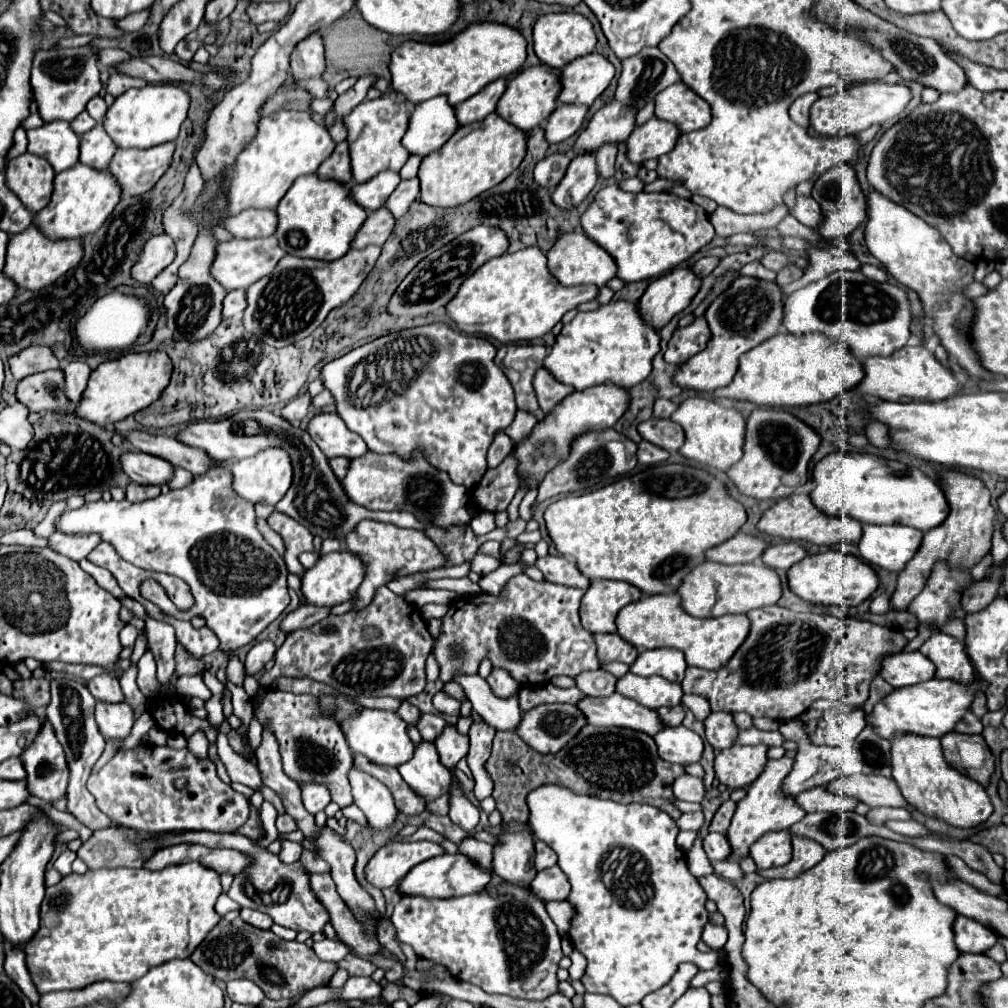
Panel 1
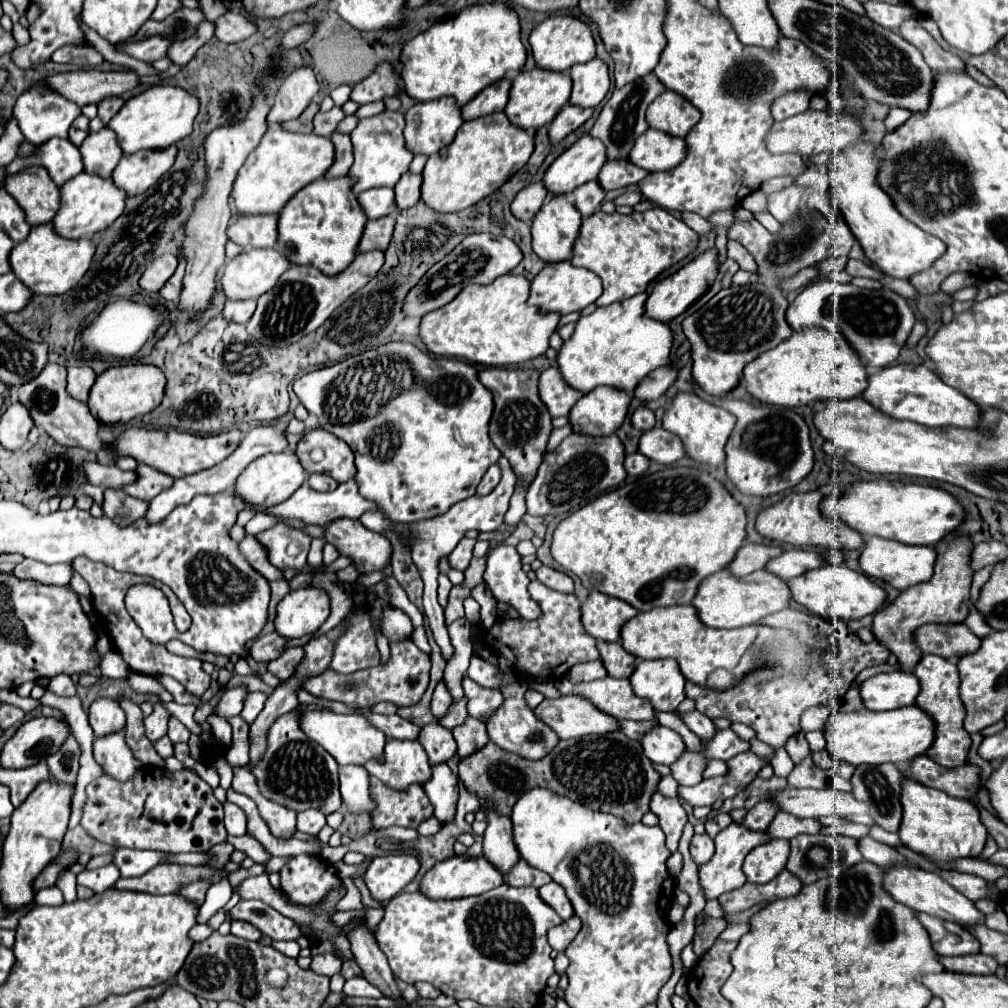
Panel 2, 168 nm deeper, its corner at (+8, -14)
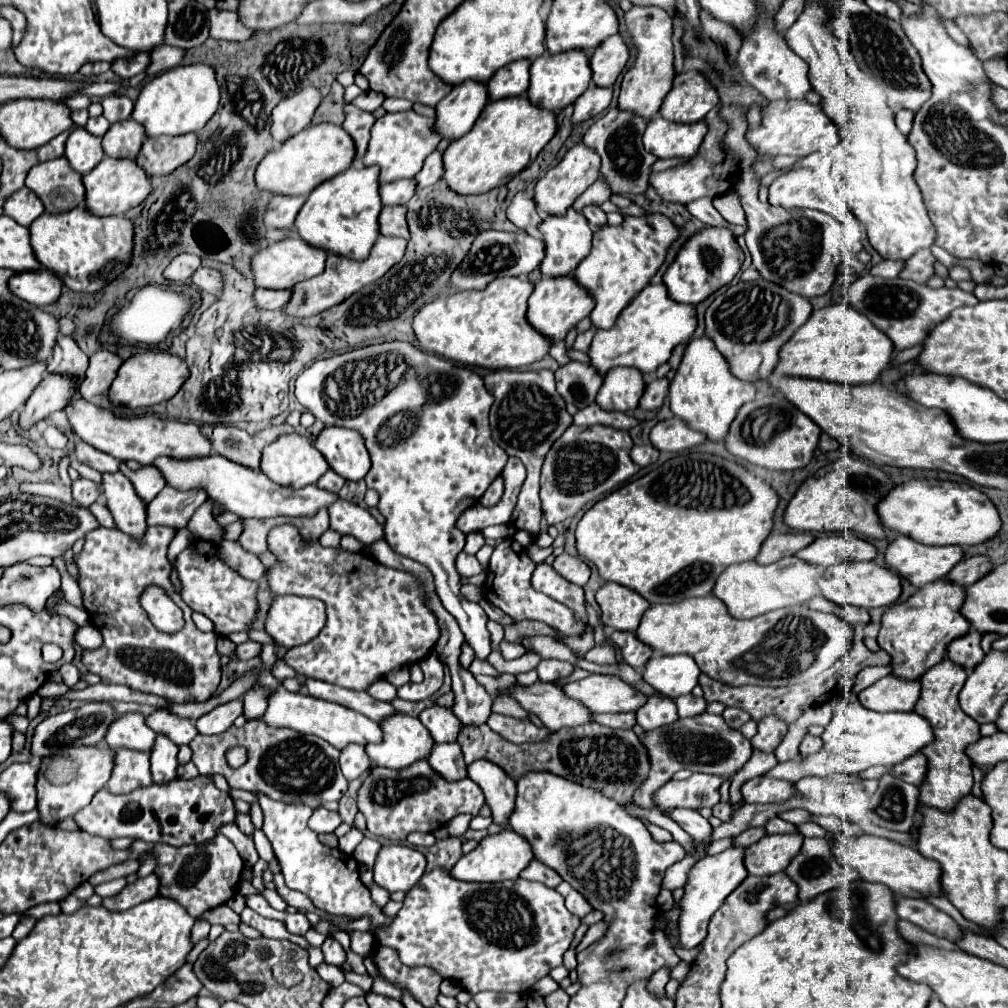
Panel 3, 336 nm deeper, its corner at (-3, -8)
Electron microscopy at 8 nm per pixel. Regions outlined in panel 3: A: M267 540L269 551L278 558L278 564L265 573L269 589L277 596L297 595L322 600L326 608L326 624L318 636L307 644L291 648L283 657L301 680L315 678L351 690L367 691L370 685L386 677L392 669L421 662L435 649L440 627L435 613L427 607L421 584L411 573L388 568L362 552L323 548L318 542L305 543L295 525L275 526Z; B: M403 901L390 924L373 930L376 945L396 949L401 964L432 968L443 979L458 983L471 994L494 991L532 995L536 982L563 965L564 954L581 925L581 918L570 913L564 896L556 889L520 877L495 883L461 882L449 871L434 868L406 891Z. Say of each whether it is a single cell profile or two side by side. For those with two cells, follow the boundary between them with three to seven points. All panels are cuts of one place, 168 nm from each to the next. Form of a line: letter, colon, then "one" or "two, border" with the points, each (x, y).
A: one
B: one

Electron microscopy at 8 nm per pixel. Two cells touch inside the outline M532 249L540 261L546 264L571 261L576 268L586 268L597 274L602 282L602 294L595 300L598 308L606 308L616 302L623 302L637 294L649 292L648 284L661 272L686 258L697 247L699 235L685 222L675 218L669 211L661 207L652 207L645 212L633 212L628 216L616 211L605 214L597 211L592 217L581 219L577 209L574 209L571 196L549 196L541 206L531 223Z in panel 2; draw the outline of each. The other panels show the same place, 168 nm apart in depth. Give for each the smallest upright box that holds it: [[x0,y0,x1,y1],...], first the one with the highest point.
[[531,196,582,264],[571,206,698,308]]

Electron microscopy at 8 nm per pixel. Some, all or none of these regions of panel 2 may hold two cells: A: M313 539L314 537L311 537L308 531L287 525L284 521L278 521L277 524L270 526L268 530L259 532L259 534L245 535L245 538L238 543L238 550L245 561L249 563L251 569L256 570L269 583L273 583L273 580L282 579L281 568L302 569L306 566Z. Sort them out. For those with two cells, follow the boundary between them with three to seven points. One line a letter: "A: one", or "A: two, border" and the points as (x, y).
A: two, border (255, 535), (254, 537), (264, 547), (268, 561), (279, 569)

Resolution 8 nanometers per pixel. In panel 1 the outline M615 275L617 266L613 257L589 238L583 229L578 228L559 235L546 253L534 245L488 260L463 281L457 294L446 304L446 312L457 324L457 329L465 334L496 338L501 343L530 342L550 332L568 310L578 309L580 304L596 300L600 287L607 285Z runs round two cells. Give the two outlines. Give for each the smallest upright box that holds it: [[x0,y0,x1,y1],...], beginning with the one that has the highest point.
[[546,228,617,287],[446,246,600,343]]

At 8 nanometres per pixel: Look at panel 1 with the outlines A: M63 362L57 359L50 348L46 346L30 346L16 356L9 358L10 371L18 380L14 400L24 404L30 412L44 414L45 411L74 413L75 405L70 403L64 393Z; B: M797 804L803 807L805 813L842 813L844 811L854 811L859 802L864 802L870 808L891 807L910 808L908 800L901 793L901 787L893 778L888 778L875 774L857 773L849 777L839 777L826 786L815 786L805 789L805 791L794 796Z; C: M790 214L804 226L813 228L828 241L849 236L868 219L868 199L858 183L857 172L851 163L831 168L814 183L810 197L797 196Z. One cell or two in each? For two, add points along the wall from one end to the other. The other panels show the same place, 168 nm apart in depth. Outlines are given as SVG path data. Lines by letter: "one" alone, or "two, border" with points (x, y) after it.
A: two, border (61, 369), (33, 373), (19, 381)
B: two, border (825, 787), (835, 793), (853, 795), (859, 801)
C: two, border (810, 197), (818, 203), (823, 216), (822, 222), (814, 229)

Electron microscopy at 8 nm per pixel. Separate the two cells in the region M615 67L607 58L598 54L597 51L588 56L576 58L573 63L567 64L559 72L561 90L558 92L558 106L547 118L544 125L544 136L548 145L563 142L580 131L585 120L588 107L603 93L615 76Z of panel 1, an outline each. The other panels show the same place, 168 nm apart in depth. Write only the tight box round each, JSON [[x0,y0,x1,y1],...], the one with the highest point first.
[[558,51,615,106],[543,105,588,145]]

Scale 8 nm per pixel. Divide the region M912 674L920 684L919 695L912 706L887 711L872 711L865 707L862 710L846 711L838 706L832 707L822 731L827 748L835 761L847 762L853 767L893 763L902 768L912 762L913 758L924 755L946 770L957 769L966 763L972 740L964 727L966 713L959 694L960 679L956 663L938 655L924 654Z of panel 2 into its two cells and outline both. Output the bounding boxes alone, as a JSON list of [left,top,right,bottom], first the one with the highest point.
[[912,654,972,770],[822,703,935,768]]

